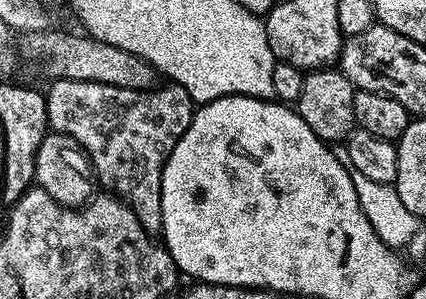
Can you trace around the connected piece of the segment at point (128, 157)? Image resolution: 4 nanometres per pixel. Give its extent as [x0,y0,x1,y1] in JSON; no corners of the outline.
[46,79,194,236]

